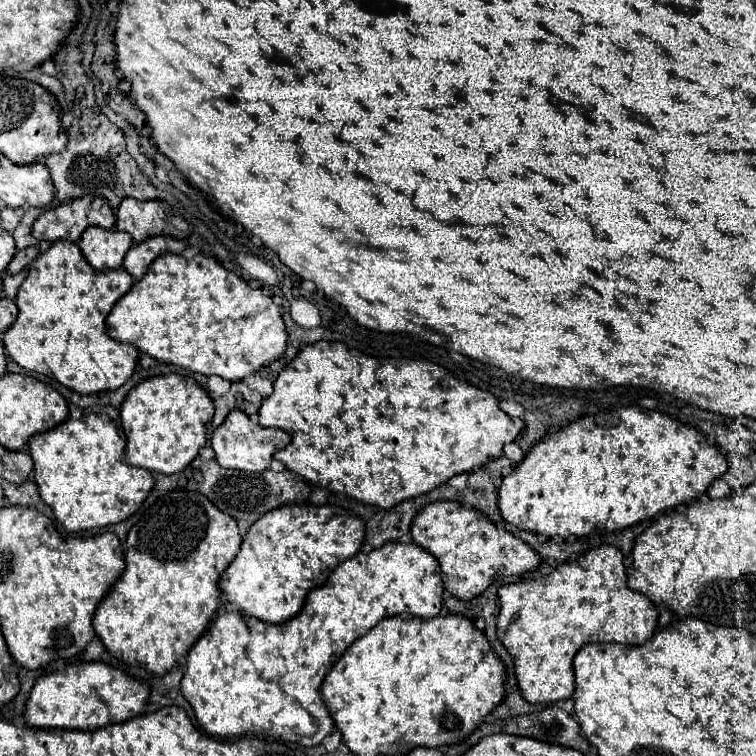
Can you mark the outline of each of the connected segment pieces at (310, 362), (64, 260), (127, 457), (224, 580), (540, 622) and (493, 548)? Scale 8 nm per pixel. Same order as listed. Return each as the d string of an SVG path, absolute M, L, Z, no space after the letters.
M318 341L318 343L302 347L302 351L298 351L298 355L280 371L278 379L274 381L274 393L270 397L266 397L260 407L260 425L262 427L278 427L278 429L284 429L286 433L290 433L292 443L288 447L284 447L282 451L274 453L274 459L282 461L286 465L286 469L298 473L312 486L346 494L356 501L362 501L366 505L376 505L380 509L390 509L404 499L412 499L416 495L428 493L458 473L468 473L476 467L486 465L490 459L498 459L502 455L502 447L506 443L512 443L524 427L522 419L518 419L518 417L512 419L500 409L500 403L494 395L480 391L468 383L462 383L456 377L452 377L450 373L442 373L440 365L436 365L436 363L412 361L412 359L404 359L404 357L402 359L374 359L374 357L350 351L342 342L330 341Z
M70 241L52 243L48 251L40 253L34 259L34 263L30 265L30 271L28 271L28 277L24 279L24 283L18 289L18 295L16 295L16 305L20 309L18 319L2 335L6 353L20 367L42 373L42 375L52 375L58 383L62 383L64 387L68 387L76 393L82 393L82 395L118 389L134 373L140 351L134 345L112 341L104 333L104 321L106 321L106 315L112 311L114 303L122 295L128 293L132 283L134 283L134 279L122 267L116 271L108 271L108 273L94 271L86 263L86 259L76 243L70 243Z
M160 375L138 383L120 407L120 421L126 433L124 461L154 473L180 473L206 443L206 425L214 415L208 393L188 375Z
M284 505L262 515L246 533L242 549L220 575L218 587L228 603L244 615L266 623L292 619L306 595L322 585L340 561L358 553L364 539L364 523L340 507Z
M600 545L584 553L572 563L562 563L550 575L531 580L520 580L504 585L498 591L498 637L514 657L518 687L530 703L558 703L574 693L572 659L576 651L588 641L612 641L642 645L648 641L658 625L658 611L654 603L628 587L624 555L614 545Z
M458 501L428 503L414 517L410 531L414 543L438 559L446 591L462 601L480 595L496 577L522 575L540 565L538 555L524 541L498 529L484 513L466 509Z

